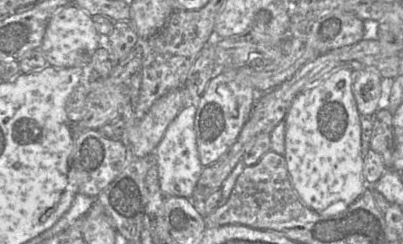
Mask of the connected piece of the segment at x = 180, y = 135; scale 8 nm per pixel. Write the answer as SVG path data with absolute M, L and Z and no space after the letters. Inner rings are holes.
M197 106L183 108L168 125L154 155L157 166L159 187L164 196L191 198L203 170L200 162L194 131Z

